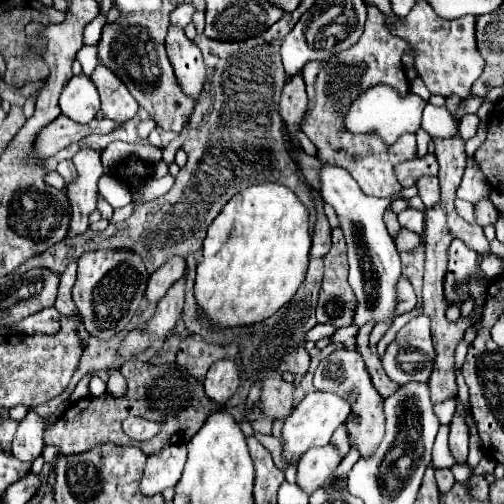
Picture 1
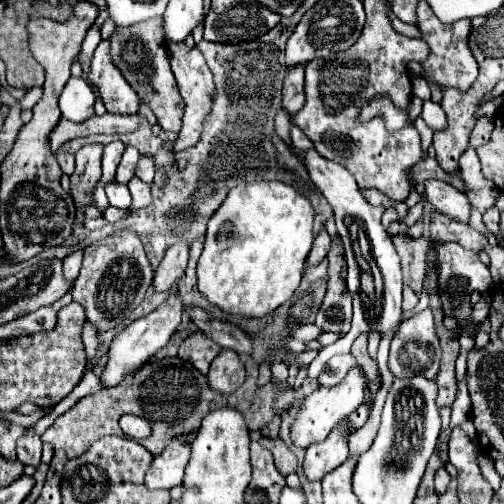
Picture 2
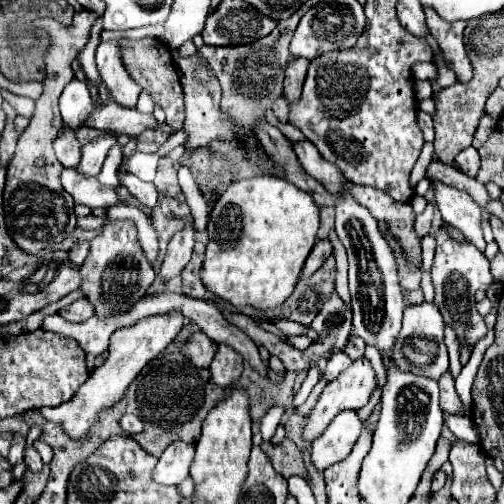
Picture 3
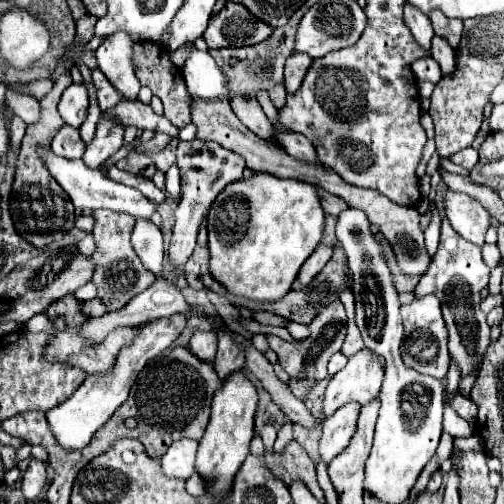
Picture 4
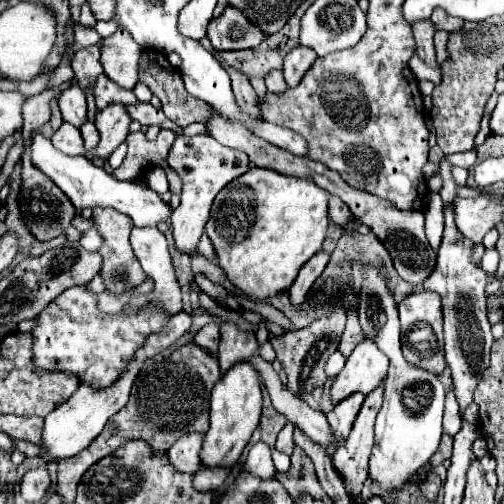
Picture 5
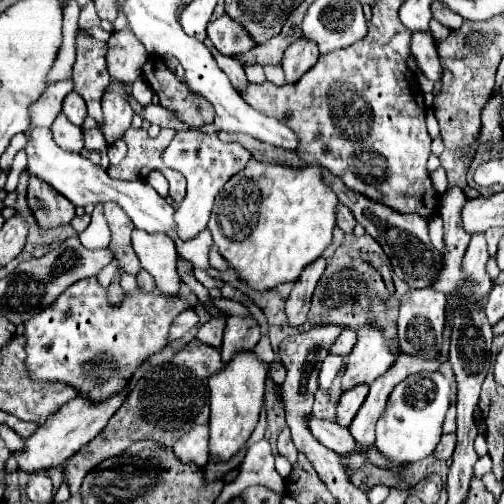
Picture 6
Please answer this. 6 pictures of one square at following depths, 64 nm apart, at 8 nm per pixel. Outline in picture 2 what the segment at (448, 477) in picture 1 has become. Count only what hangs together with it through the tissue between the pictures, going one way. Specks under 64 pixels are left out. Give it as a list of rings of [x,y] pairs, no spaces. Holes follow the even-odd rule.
[[[441,467],[440,470],[437,471],[434,483],[437,493],[442,494],[446,491],[446,488],[448,488],[448,484],[450,484],[450,474],[446,472],[446,468]]]

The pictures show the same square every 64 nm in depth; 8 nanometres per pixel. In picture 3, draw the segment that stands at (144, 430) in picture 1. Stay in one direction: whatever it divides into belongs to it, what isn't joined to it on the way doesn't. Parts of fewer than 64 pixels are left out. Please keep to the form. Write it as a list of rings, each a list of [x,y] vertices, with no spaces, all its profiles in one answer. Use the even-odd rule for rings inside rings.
[[[124,414],[120,420],[120,426],[124,428],[126,434],[140,434],[144,430],[142,420],[138,416],[132,416],[132,414]]]

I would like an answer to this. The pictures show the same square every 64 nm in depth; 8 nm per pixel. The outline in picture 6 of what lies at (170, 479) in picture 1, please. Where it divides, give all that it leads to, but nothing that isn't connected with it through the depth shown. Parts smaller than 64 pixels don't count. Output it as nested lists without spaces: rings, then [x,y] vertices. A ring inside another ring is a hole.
[[[196,426],[186,432],[174,444],[174,456],[182,464],[198,464],[198,468],[208,464],[208,426]]]

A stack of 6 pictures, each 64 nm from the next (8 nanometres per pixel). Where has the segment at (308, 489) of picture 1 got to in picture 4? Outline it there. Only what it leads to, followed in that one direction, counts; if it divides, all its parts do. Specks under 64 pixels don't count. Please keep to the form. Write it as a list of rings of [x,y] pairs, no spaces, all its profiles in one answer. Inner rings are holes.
[[[356,402],[342,406],[334,416],[326,418],[322,424],[322,438],[320,438],[320,458],[330,464],[352,440],[356,432],[360,406]]]

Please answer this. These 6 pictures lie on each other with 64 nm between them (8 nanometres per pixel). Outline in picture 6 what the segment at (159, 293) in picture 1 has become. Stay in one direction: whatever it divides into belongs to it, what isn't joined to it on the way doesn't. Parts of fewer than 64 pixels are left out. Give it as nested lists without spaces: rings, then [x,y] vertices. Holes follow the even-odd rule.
[[[182,130],[176,132],[174,140],[170,142],[170,146],[164,150],[164,162],[182,172],[188,188],[186,188],[186,196],[184,200],[178,204],[176,212],[174,212],[174,220],[176,220],[176,234],[180,240],[192,240],[196,238],[208,224],[214,200],[218,196],[218,192],[222,190],[222,186],[238,172],[244,170],[246,162],[250,160],[250,152],[246,148],[242,148],[240,144],[224,144],[218,140],[216,134],[200,134],[200,132],[190,132],[190,130]]]

